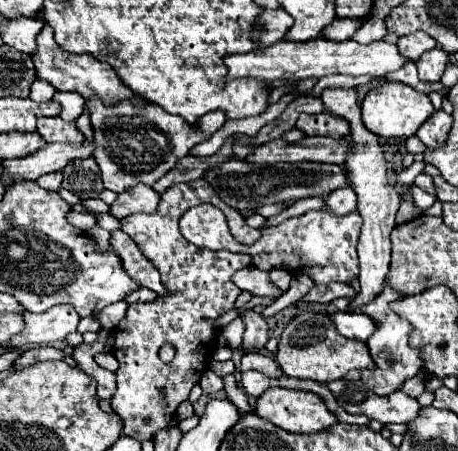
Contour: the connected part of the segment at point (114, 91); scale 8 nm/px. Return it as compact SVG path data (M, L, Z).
M44 22L44 28L38 34L38 50L32 54L34 60L34 68L36 68L36 76L50 82L56 90L64 90L64 92L78 92L80 96L88 98L100 98L106 104L114 104L126 98L134 98L136 94L132 94L130 88L126 88L122 84L122 80L118 78L118 74L108 66L98 62L94 56L90 54L70 54L64 52L56 42L54 42L54 32L50 30L50 26Z

